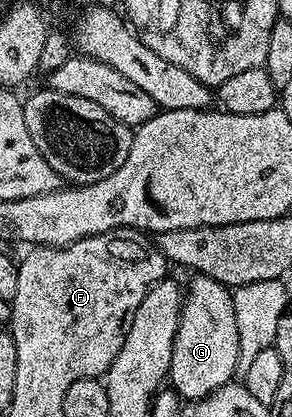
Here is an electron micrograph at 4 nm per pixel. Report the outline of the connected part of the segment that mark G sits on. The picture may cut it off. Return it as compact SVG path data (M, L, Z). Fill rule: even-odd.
M210 277L193 278L183 294L168 371L171 388L188 401L197 401L219 385L229 384L236 377L238 363L238 319L234 315L233 290Z

